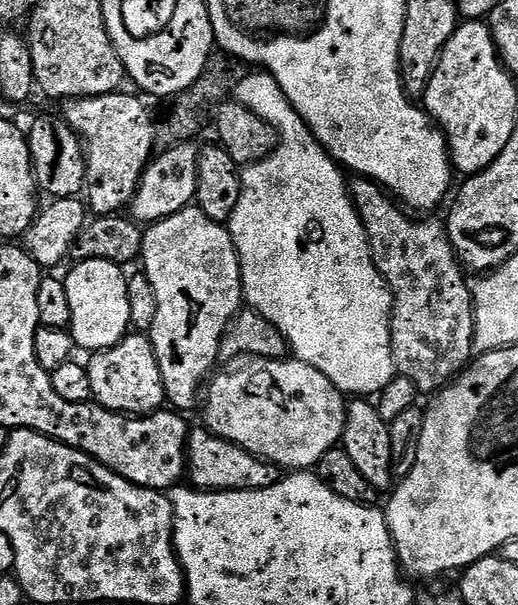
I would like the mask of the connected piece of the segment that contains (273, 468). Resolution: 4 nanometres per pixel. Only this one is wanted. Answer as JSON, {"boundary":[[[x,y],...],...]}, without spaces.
{"boundary":[[[189,430],[187,478],[191,486],[206,491],[253,491],[266,489],[282,477],[281,468],[266,459],[259,459],[254,453],[242,449],[237,443],[220,439],[207,430]]]}

